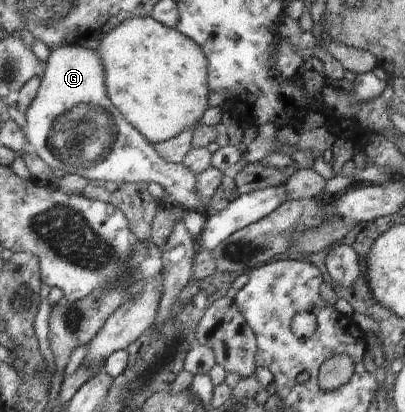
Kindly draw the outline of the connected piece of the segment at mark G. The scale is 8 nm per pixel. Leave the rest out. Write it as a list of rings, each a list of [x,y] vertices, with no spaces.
[[[64,44],[59,45],[57,48],[51,49],[50,54],[46,60],[45,73],[40,80],[40,87],[38,88],[35,98],[31,101],[31,104],[23,110],[25,118],[27,119],[27,127],[25,130],[26,139],[30,146],[30,150],[35,151],[39,158],[50,166],[53,170],[63,170],[66,173],[75,173],[80,177],[85,177],[90,182],[111,181],[114,183],[136,183],[137,181],[145,181],[146,183],[158,182],[163,186],[167,192],[167,198],[172,200],[177,207],[180,207],[183,211],[200,211],[209,214],[210,209],[208,202],[198,193],[197,188],[197,174],[195,174],[189,167],[183,164],[177,164],[163,160],[162,156],[153,148],[153,145],[136,129],[131,126],[125,120],[125,117],[121,114],[121,111],[109,100],[107,94],[107,87],[105,82],[105,71],[103,68],[102,60],[100,56],[93,49],[83,47],[81,44]]]

